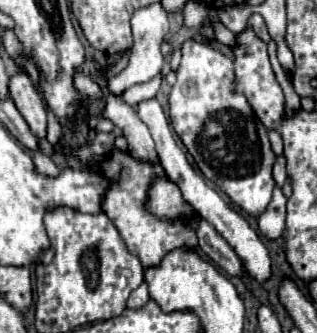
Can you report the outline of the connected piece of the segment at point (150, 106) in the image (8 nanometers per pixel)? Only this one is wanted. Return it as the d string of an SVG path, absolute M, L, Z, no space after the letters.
M148 99L148 101L142 101L138 103L138 117L148 125L152 137L154 137L154 143L156 143L156 151L158 151L158 157L160 157L160 163L168 175L170 181L174 181L180 191L182 191L182 197L194 207L194 211L206 219L210 225L214 225L214 229L230 243L230 247L236 251L236 255L242 259L246 271L256 277L258 281L266 281L270 277L270 255L268 255L268 249L264 247L264 243L260 241L258 233L248 225L248 221L238 213L234 211L212 187L208 187L204 183L204 179L192 169L192 165L188 163L184 151L176 145L174 141L174 135L172 135L172 129L168 125L168 119L160 107L160 103L156 99Z

